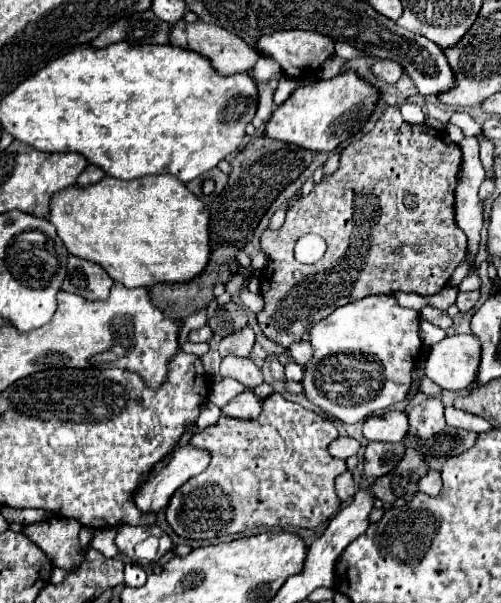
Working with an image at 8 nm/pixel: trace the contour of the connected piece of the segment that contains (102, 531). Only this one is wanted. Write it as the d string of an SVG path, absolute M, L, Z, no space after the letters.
M98 528L90 540L90 548L102 552L108 558L114 558L118 554L114 536L116 536L116 528Z

